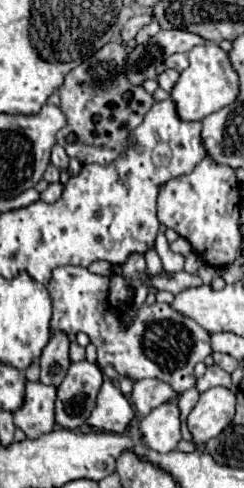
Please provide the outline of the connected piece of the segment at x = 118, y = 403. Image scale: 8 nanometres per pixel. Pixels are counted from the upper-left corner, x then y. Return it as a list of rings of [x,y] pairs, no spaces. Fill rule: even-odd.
[[[107,378],[101,386],[95,408],[87,418],[87,424],[105,432],[123,432],[131,420],[133,420],[133,408],[129,400]]]

